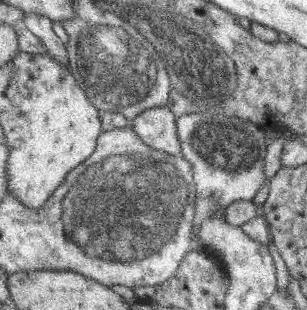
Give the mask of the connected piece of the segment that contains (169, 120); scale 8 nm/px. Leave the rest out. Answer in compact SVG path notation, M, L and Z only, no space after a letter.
M169 105L147 109L132 121L133 129L149 147L169 153L170 156L179 156L181 143L175 127L177 116Z

